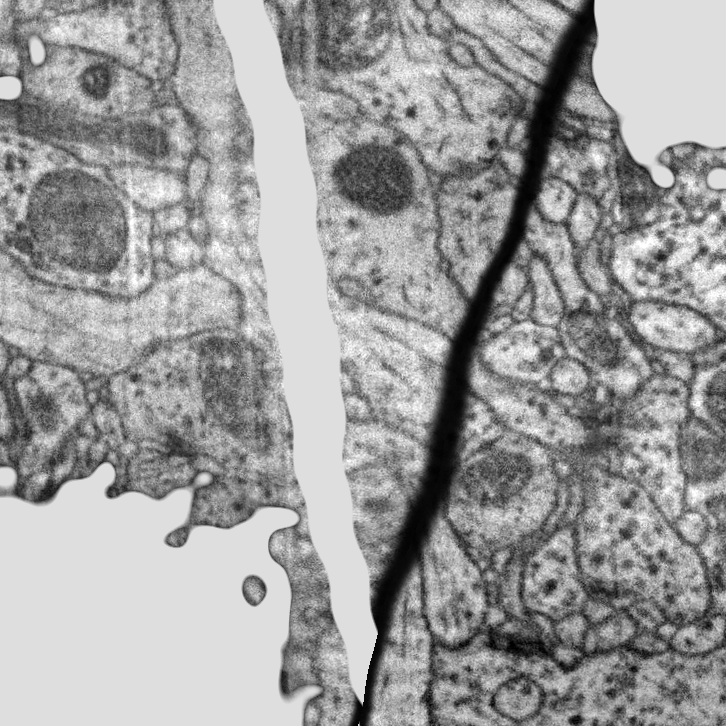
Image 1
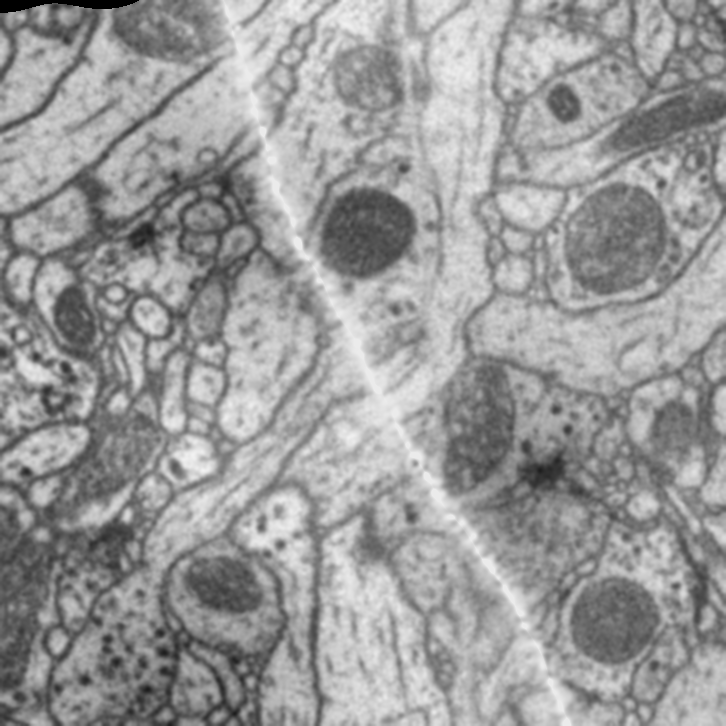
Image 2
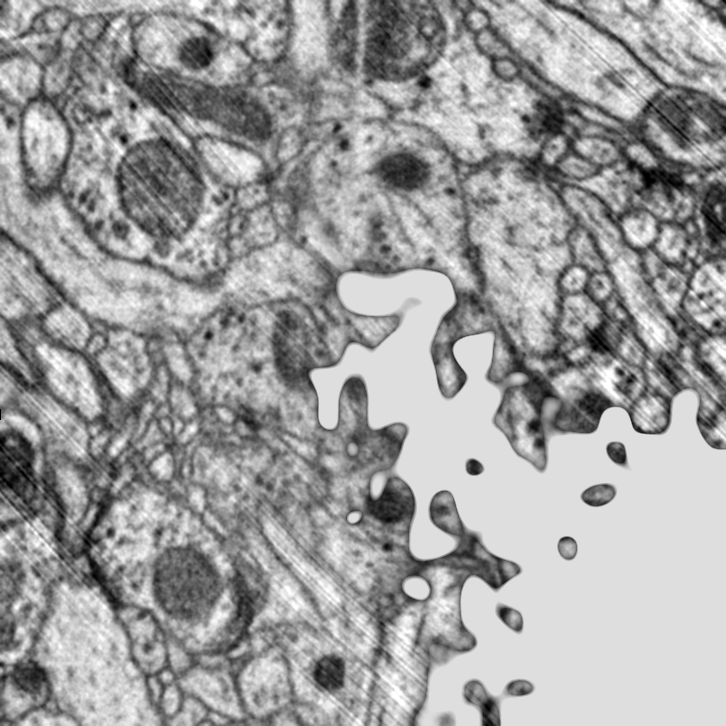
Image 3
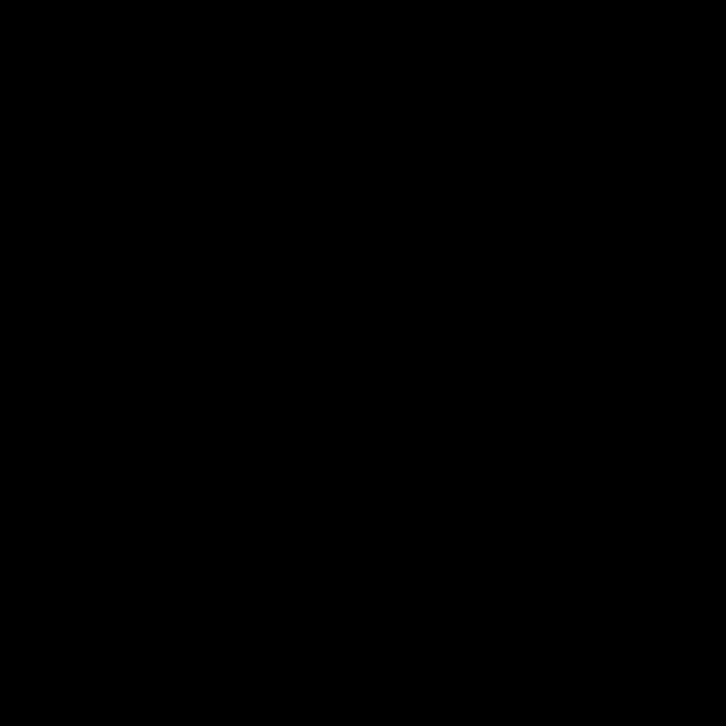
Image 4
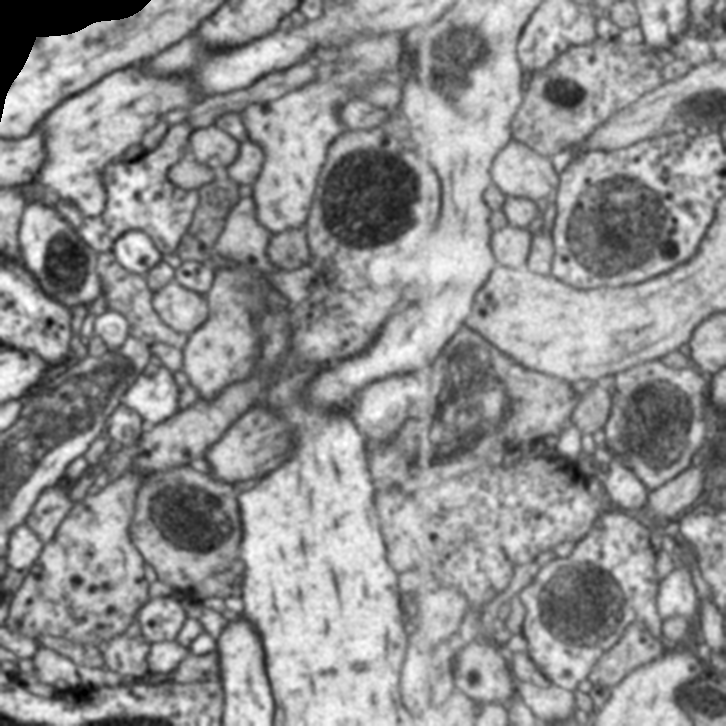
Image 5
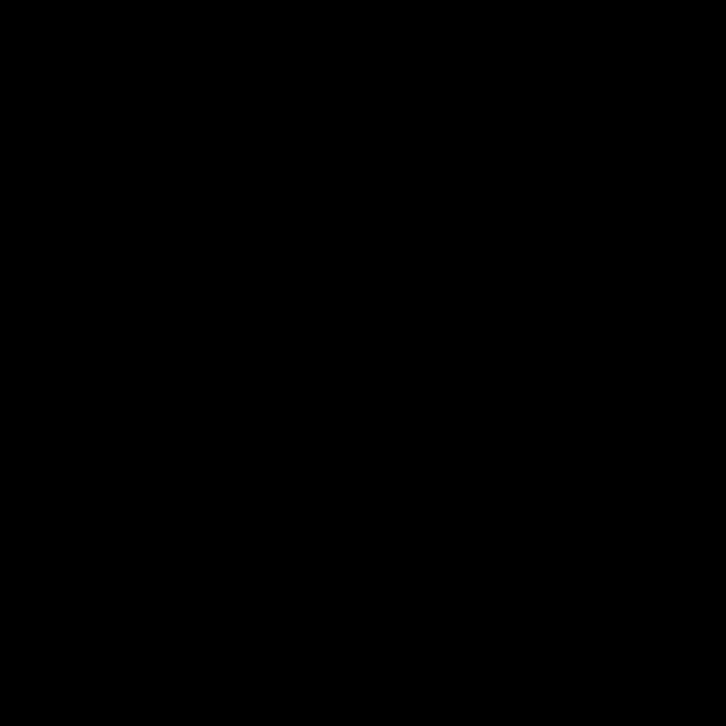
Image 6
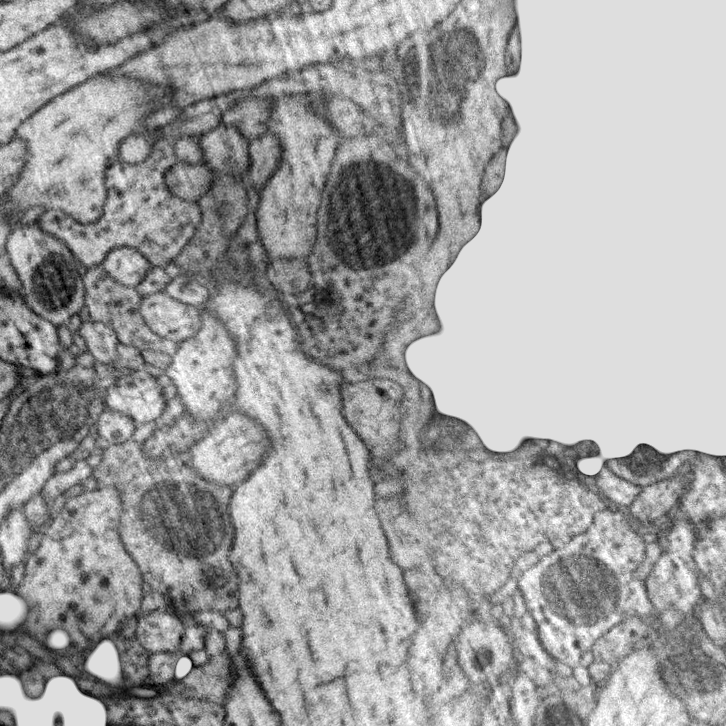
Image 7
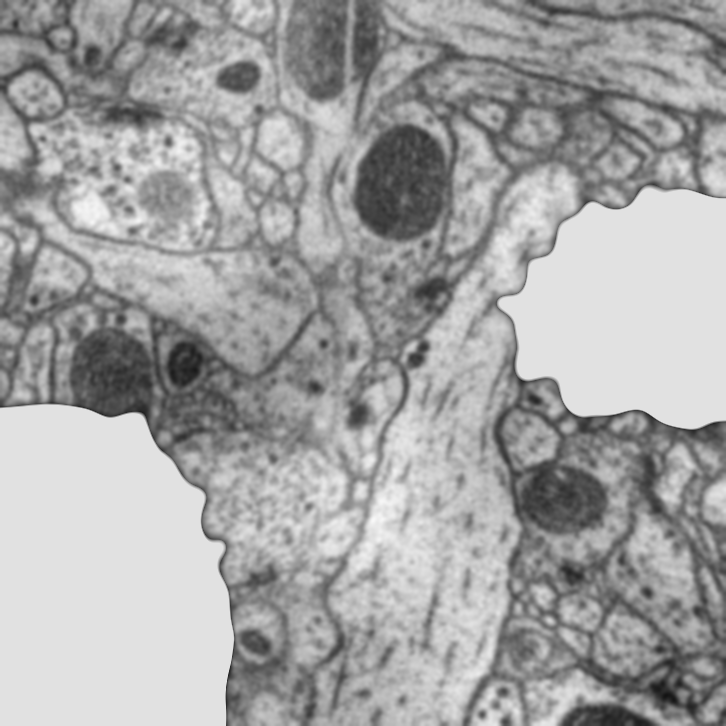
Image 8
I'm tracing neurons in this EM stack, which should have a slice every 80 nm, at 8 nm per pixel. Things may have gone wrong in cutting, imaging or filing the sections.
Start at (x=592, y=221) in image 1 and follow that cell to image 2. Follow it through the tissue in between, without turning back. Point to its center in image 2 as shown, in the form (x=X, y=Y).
(x=130, y=343)

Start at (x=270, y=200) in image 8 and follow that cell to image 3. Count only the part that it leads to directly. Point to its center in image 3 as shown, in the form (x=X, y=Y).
(x=257, y=229)

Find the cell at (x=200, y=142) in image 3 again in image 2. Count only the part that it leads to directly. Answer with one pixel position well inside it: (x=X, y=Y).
(x=534, y=209)

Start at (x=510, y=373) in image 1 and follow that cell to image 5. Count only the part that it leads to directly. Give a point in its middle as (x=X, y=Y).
(x=155, y=395)

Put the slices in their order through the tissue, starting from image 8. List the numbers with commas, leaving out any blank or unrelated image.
8, 7, 5, 2, 1, 3

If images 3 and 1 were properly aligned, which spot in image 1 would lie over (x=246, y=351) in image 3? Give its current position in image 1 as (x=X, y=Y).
(x=177, y=382)

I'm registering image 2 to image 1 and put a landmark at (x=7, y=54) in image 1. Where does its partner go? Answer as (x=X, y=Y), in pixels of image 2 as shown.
(x=653, y=66)

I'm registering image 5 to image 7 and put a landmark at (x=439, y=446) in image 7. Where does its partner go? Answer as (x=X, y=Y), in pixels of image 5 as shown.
(x=449, y=446)

